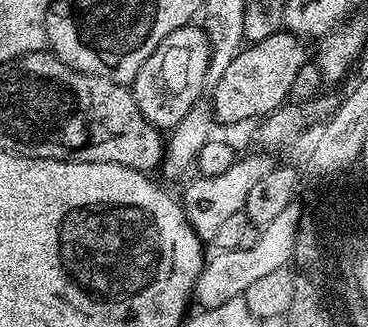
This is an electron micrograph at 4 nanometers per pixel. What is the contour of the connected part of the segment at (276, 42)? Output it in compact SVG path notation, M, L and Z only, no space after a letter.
M285 29L245 46L234 57L224 75L214 83L210 104L215 120L229 127L240 121L265 118L279 110L283 106L282 101L289 96L296 74L309 60L306 47L303 40Z

